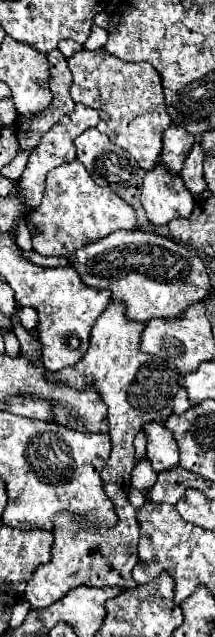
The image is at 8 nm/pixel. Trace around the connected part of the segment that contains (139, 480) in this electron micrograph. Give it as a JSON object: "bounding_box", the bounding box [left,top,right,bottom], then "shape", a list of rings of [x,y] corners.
{"bounding_box":[132,460,156,492],"shape":[[[142,460],[134,466],[132,470],[132,486],[140,492],[148,492],[148,488],[152,488],[152,484],[156,484],[156,472],[152,470],[152,466],[148,464],[148,460]]]}

